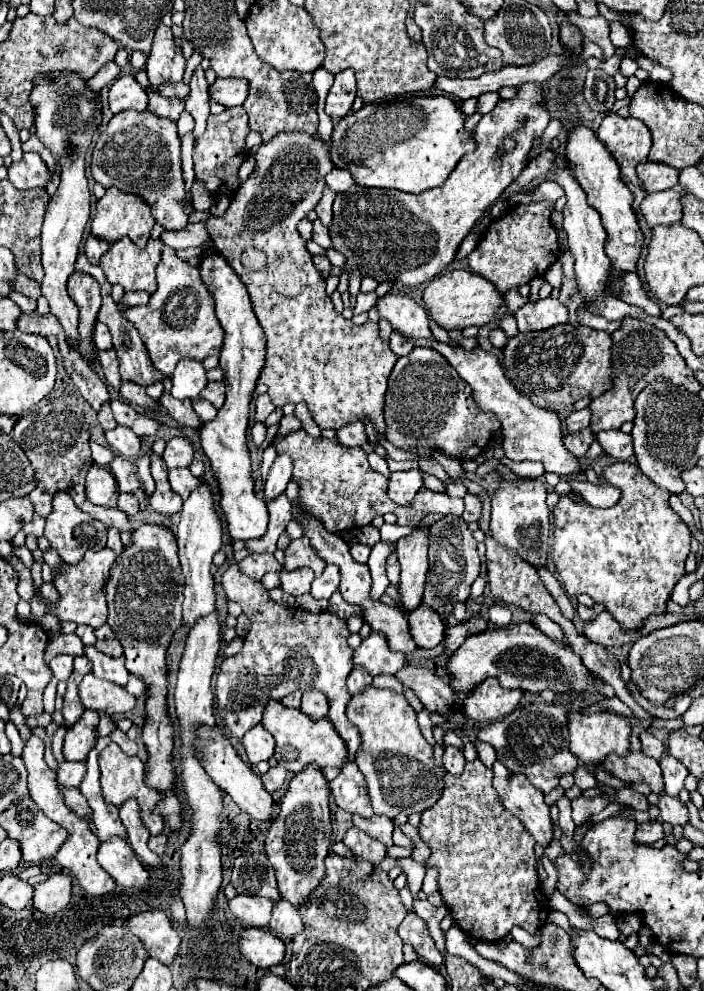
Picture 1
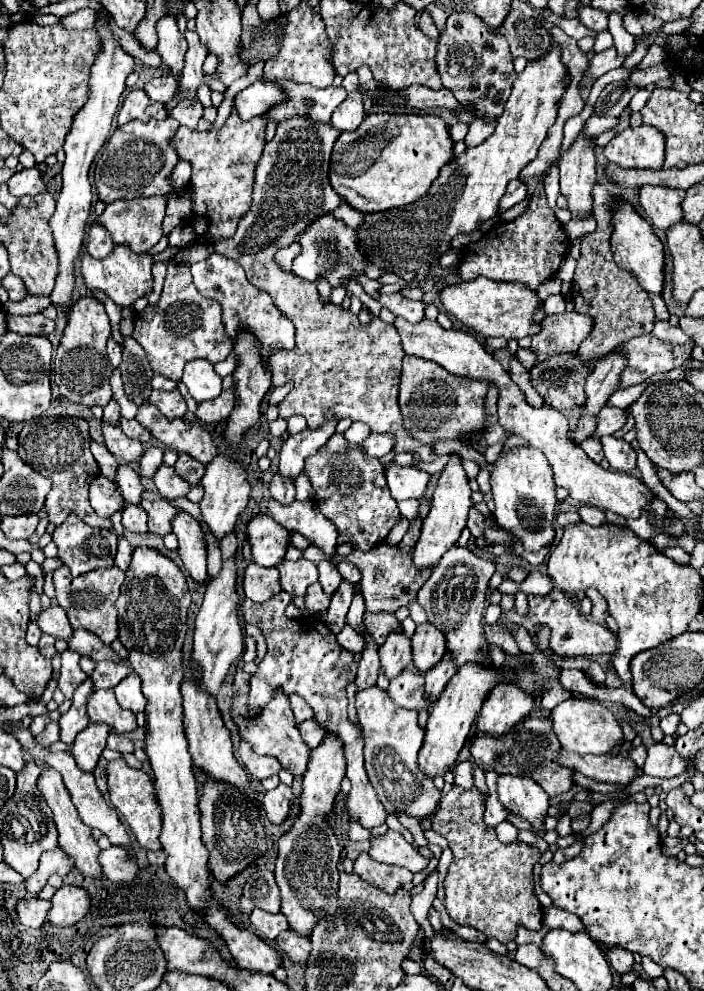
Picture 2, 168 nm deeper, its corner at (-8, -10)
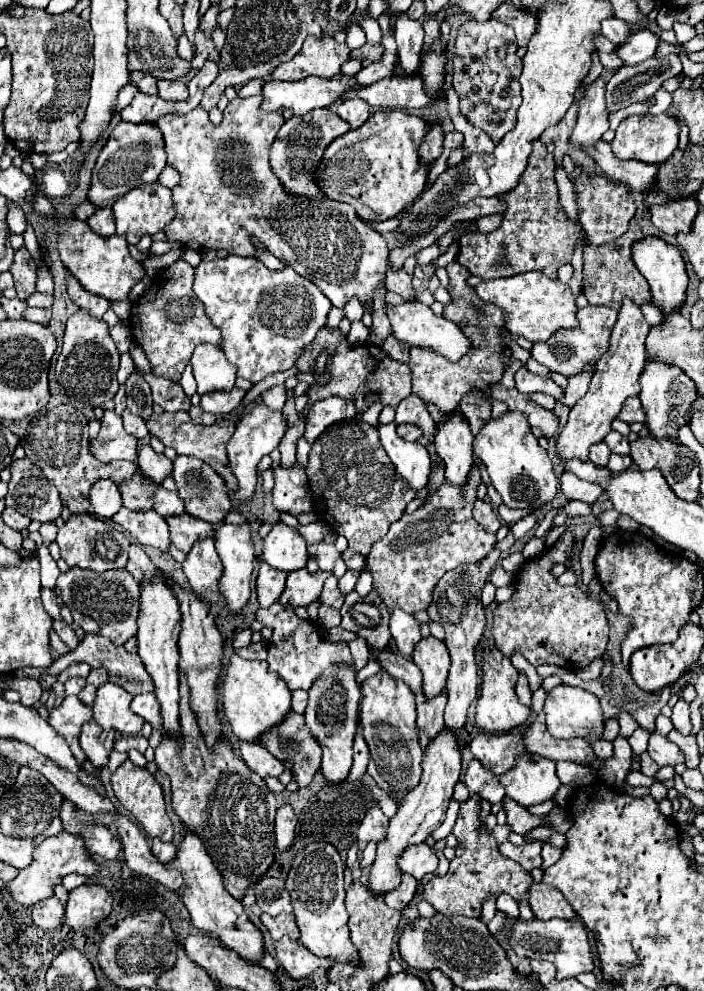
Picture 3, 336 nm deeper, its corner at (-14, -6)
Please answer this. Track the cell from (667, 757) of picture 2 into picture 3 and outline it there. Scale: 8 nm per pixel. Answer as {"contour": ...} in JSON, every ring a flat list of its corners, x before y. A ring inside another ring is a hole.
{"contour":[[652,732,650,742,648,742,648,754,650,758,658,764,658,766,676,766,676,764,684,764,684,754,682,750,672,744,666,736]]}

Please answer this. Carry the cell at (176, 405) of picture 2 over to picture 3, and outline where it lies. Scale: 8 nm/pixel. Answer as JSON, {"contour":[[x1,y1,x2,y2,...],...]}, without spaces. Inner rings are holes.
{"contour":[[144,372,146,382,152,388,152,398,158,406,162,406,166,412,178,412,178,410,190,410,190,398,184,394,182,386,178,382,162,380,154,374]]}

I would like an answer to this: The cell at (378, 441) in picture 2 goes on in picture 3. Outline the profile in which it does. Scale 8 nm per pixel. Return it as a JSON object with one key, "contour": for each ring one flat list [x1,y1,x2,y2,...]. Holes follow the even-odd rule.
{"contour":[[400,424,398,426,398,436,406,438,408,442,414,442,414,440,418,440,422,436,422,432,420,432,420,428,416,428,412,424]]}

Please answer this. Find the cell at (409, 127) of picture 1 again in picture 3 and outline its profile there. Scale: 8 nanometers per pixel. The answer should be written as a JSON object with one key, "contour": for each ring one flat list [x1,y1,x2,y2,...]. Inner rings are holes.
{"contour":[[400,108,374,112,364,126,348,130,326,148,316,170,326,198,354,206,362,220,388,220,400,214,426,188,430,166,418,154,426,130,430,122]]}

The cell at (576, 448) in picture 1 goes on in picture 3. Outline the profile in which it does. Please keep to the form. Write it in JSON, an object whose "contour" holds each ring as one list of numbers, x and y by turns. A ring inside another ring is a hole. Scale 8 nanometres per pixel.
{"contour":[[598,442,598,444,594,444,590,448,590,460,596,466,606,466,608,464,608,458,610,458,610,448,604,442]]}

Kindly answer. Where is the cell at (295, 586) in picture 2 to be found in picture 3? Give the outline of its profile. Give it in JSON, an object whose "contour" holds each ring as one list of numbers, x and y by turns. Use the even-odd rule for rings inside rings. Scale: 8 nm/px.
{"contour":[[306,568,294,570,288,574,286,588,280,596,282,604,290,606,308,606,312,600,316,600,322,592,324,580,331,576,330,572,318,570,318,572,308,572]]}

